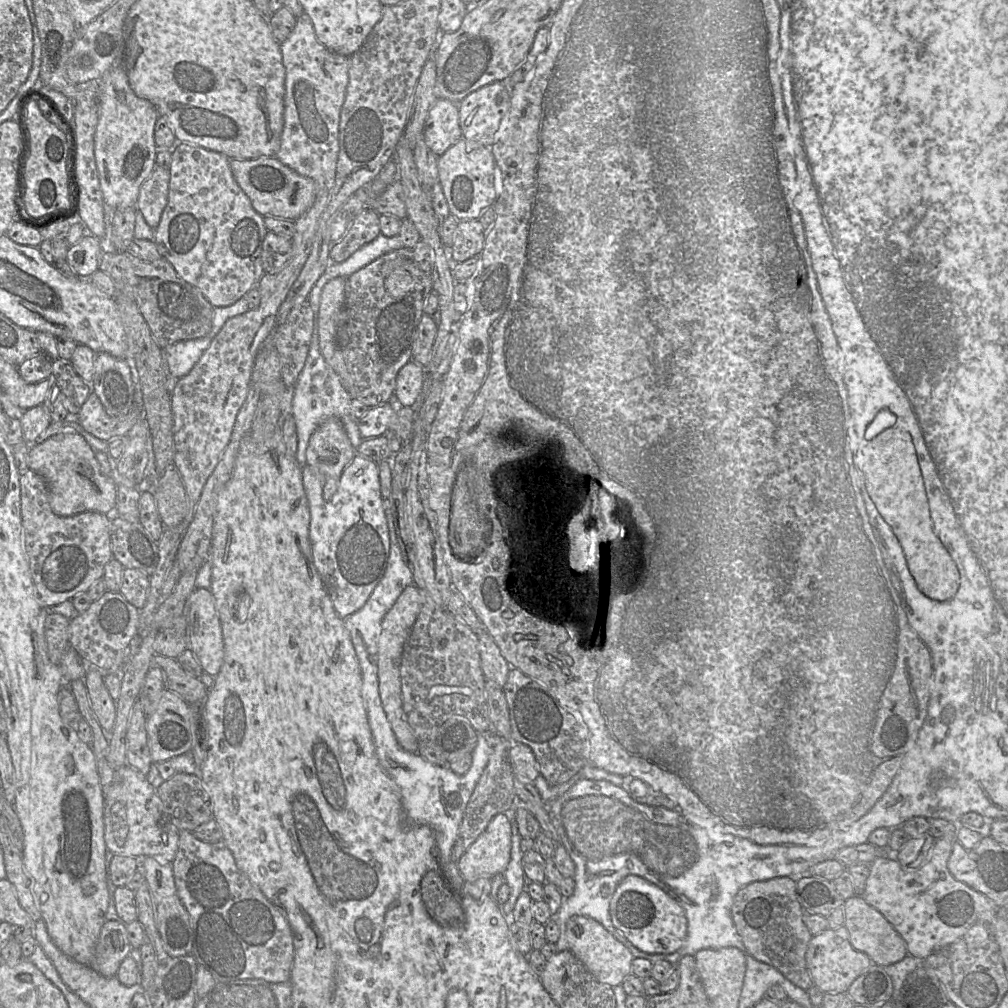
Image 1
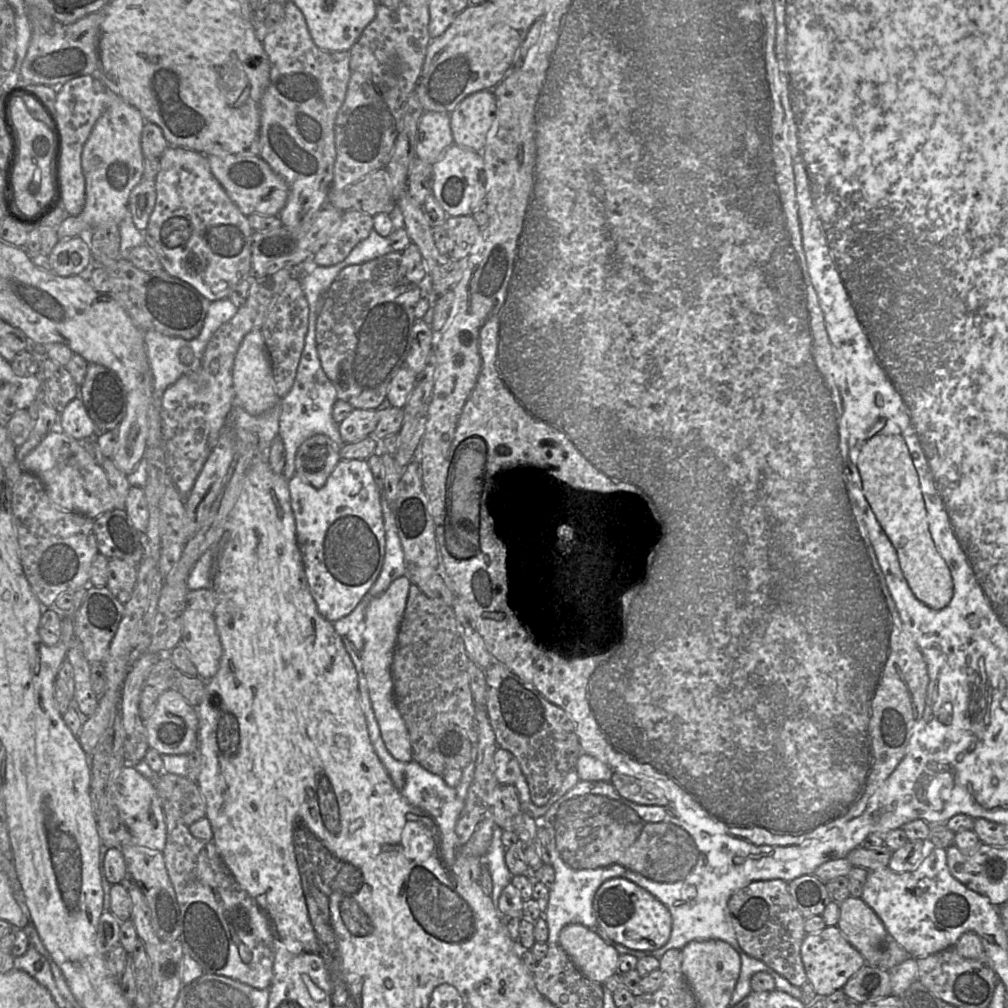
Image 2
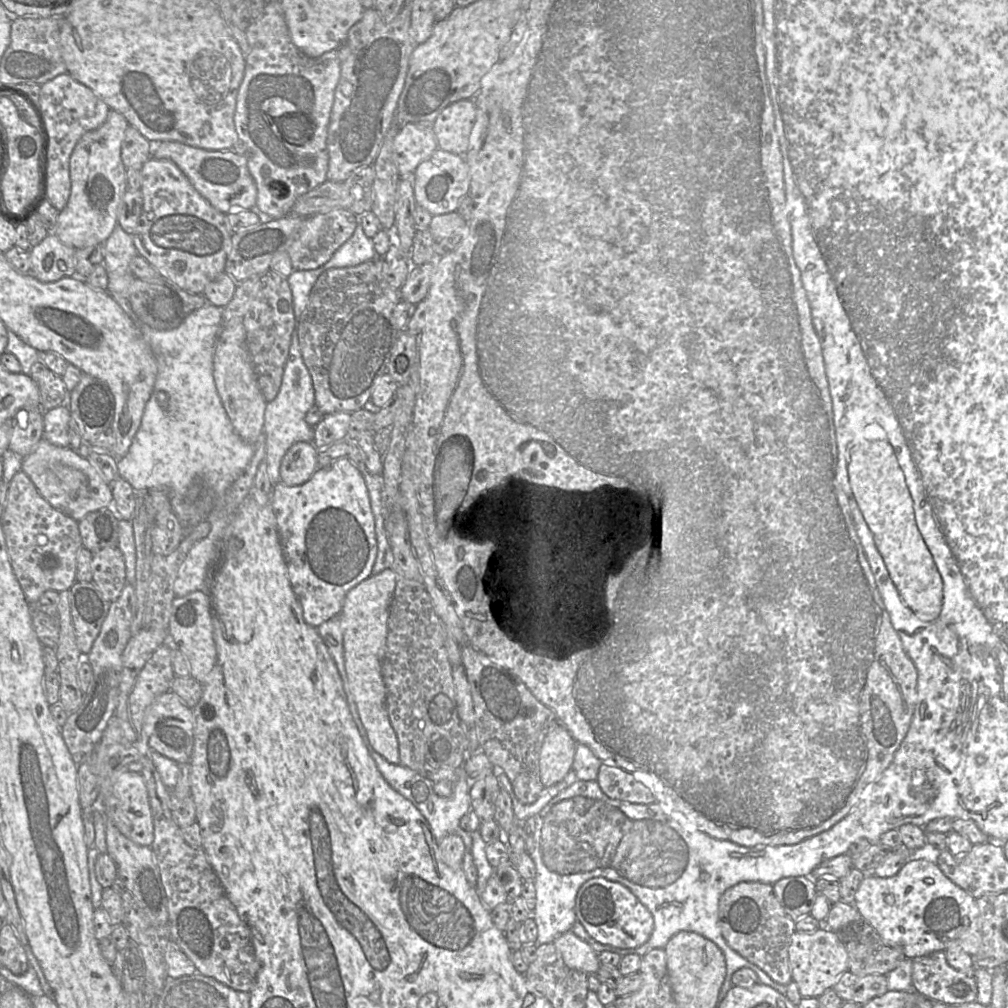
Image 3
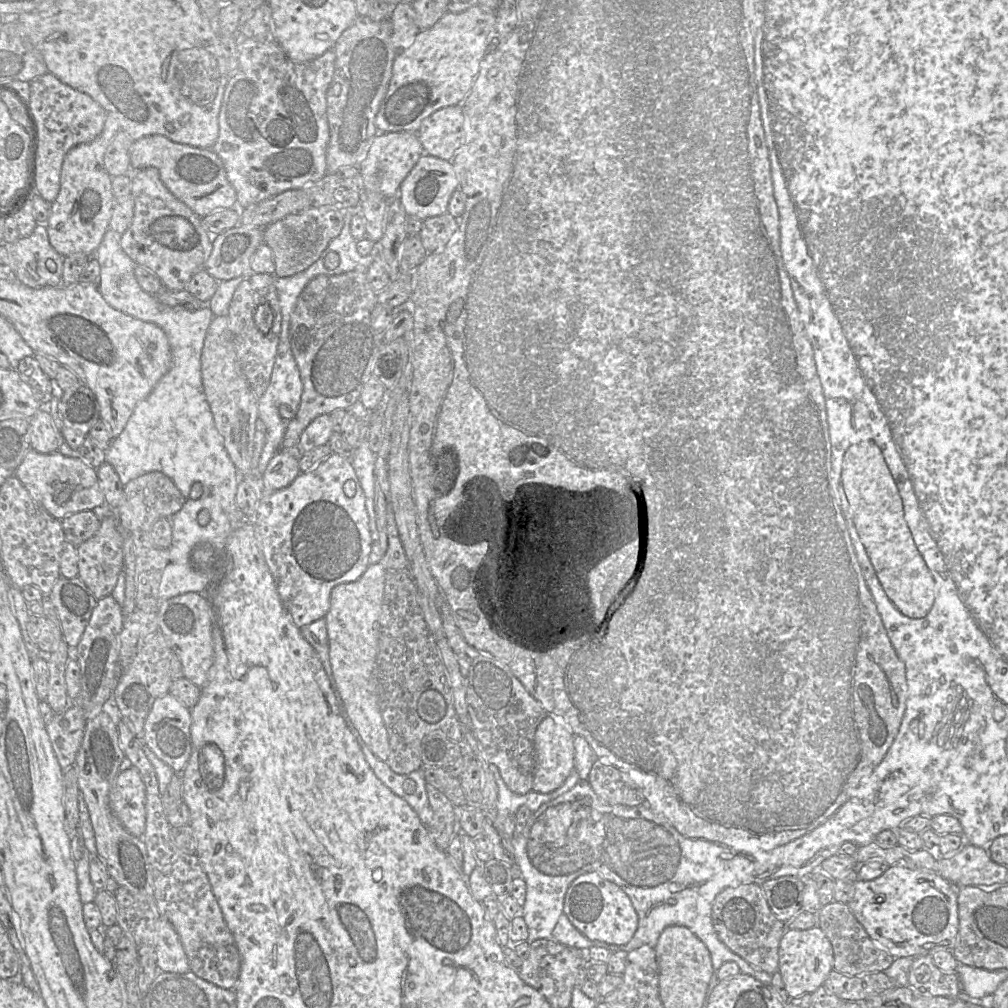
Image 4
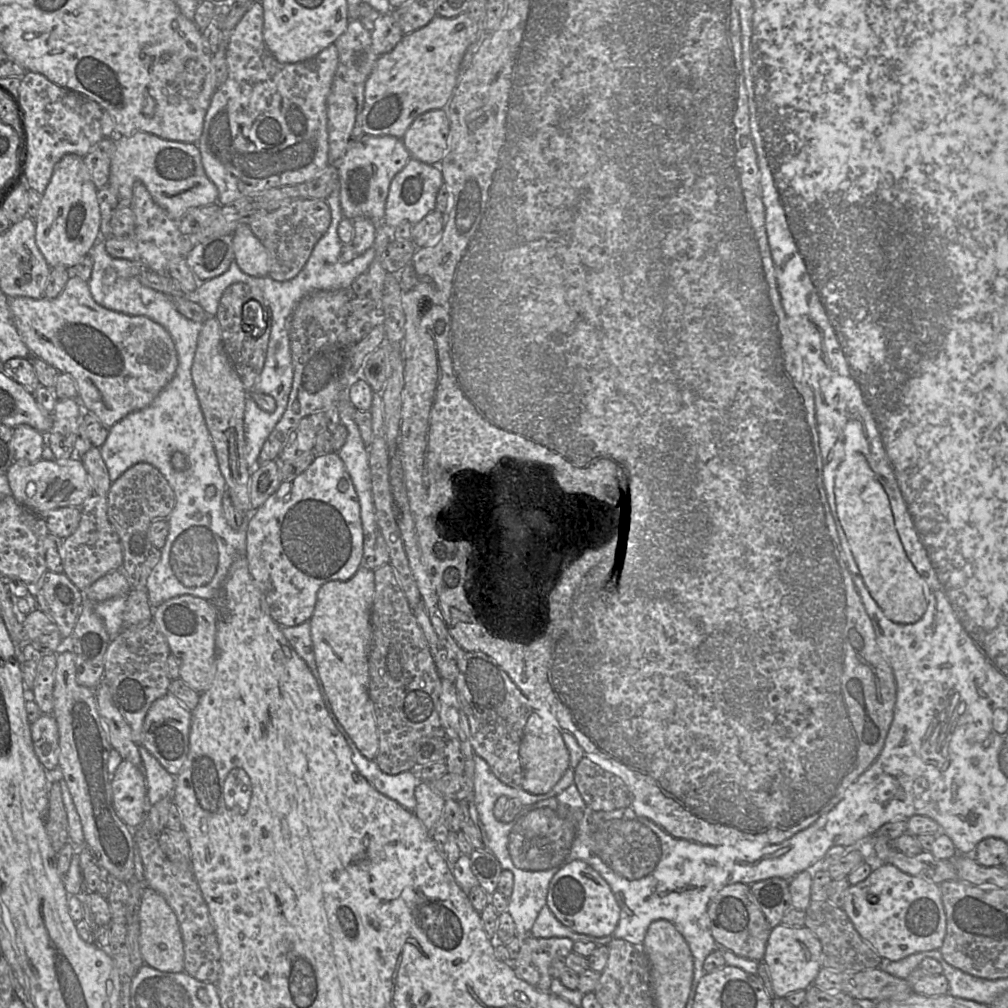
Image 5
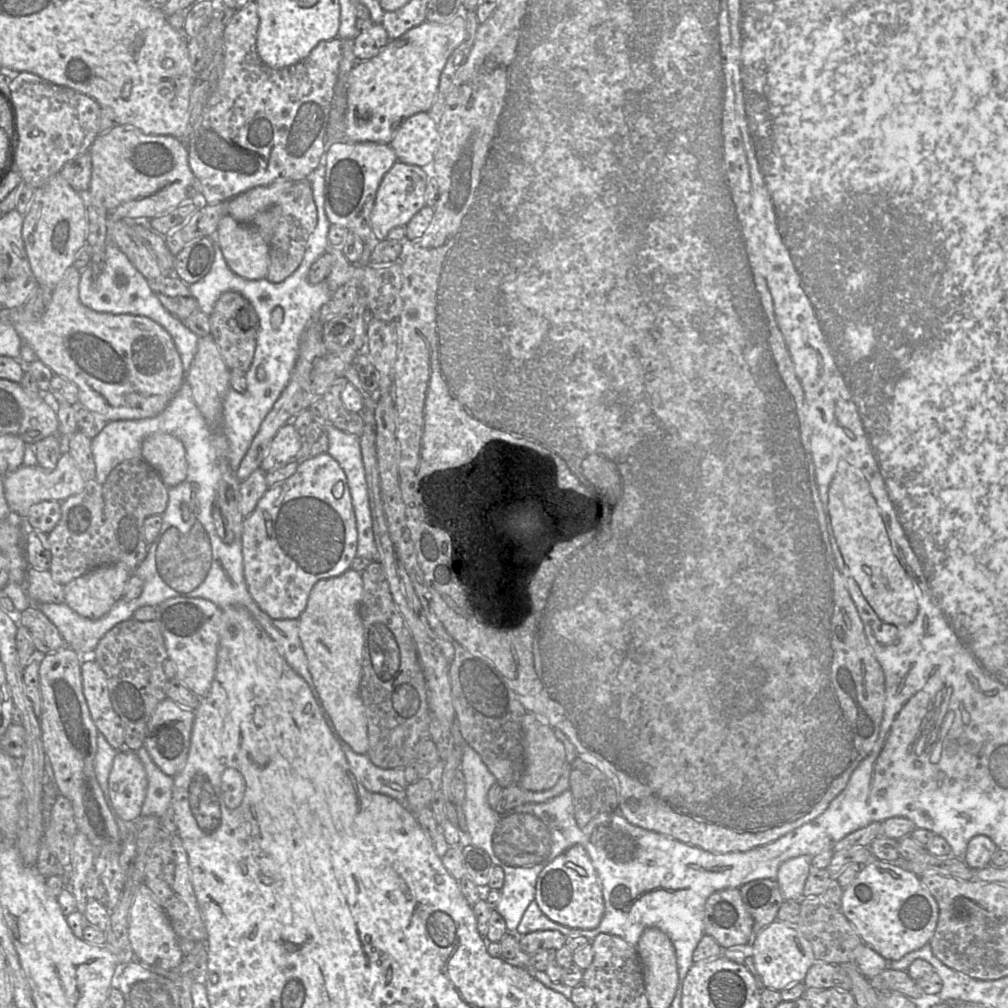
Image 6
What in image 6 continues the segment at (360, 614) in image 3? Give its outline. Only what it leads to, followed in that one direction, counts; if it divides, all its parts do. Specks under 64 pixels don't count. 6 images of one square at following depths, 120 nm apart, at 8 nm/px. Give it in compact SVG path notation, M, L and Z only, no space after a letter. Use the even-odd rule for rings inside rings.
M349 569L342 575L322 579L312 588L306 609L298 619L299 637L316 691L336 731L357 754L367 754L369 748L367 720L359 692L364 635L359 613L362 595L360 572Z

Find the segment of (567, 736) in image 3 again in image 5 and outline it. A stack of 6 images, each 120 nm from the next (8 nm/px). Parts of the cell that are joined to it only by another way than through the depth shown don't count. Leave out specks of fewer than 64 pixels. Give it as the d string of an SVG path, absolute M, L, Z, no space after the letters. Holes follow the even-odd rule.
M533 712L525 725L520 745L520 758L524 770L521 788L532 794L549 792L569 767L569 751L562 737L562 729L549 715Z

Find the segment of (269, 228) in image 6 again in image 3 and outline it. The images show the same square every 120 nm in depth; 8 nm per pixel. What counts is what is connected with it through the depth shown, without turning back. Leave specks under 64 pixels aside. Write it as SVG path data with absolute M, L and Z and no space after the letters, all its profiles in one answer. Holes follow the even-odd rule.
M334 209L305 217L300 228L293 234L287 249L293 269L316 269L325 264L335 251L353 235L358 225L358 215L345 209Z

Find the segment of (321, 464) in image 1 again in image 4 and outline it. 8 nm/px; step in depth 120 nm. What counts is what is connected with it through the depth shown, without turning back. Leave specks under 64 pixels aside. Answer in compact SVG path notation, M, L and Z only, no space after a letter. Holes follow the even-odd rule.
M280 449L269 461L261 479L264 491L281 490L300 474L299 455L294 450Z

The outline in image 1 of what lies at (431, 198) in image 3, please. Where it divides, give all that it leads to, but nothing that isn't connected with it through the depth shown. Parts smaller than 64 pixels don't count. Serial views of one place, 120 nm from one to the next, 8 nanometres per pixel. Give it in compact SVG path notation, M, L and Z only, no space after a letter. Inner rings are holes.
M460 139L438 158L439 183L447 200L450 214L460 220L478 220L481 213L497 199L495 160L491 146Z

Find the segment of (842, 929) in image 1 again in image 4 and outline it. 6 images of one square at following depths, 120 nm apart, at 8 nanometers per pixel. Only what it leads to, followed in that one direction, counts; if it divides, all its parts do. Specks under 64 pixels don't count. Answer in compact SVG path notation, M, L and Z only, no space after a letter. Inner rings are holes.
M815 926L807 930L788 928L779 945L779 968L785 989L791 998L805 993L813 993L823 986L833 970L833 947L821 928Z

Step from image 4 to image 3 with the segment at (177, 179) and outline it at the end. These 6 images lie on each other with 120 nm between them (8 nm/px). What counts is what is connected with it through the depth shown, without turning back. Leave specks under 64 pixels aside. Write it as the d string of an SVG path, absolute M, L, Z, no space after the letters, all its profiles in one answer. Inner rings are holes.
M151 141L151 158L172 160L187 176L194 188L207 199L212 206L223 213L230 211L255 210L257 186L251 176L247 160L234 150L206 150L180 143L178 141Z

